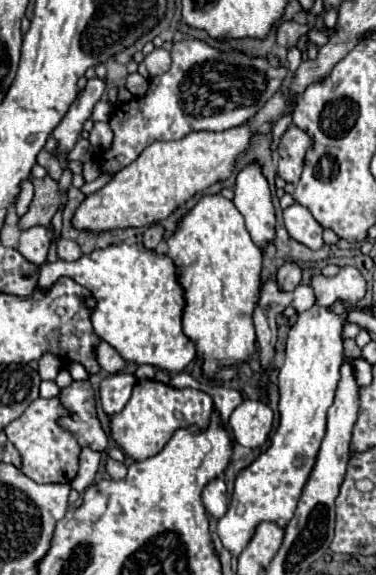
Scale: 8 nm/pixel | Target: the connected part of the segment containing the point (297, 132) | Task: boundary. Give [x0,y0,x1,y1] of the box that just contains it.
[279,124,313,184]

